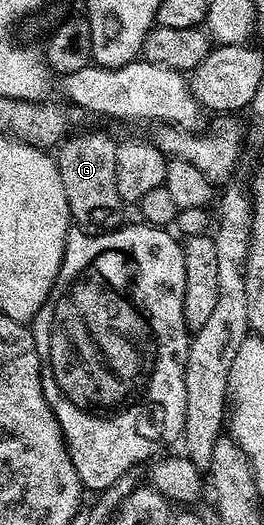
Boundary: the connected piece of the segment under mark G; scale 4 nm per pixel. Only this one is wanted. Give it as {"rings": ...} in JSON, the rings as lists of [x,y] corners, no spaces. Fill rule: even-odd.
{"rings":[[[98,129],[76,133],[67,136],[56,149],[60,183],[64,183],[64,195],[68,195],[70,220],[87,231],[117,229],[124,221],[124,202],[120,187],[116,187],[116,151],[119,142]]]}

